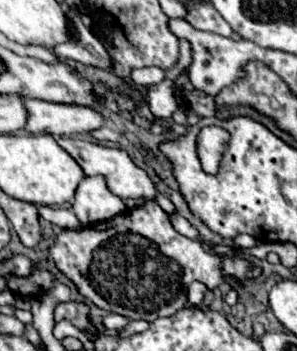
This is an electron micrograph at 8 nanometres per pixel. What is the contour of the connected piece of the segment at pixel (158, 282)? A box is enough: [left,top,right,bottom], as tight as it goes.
[48,200,262,322]

